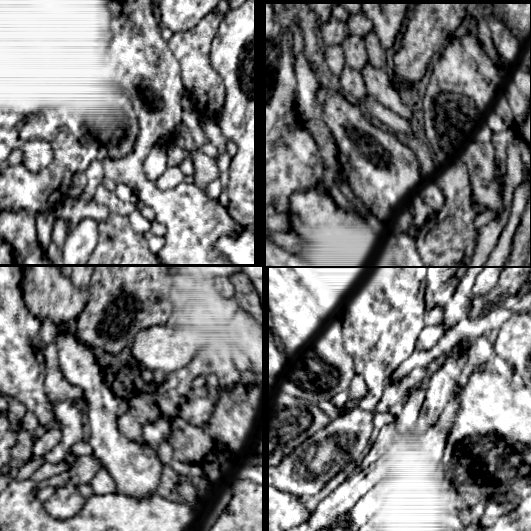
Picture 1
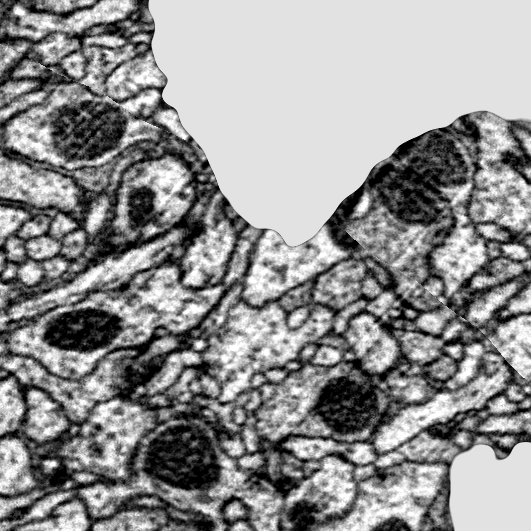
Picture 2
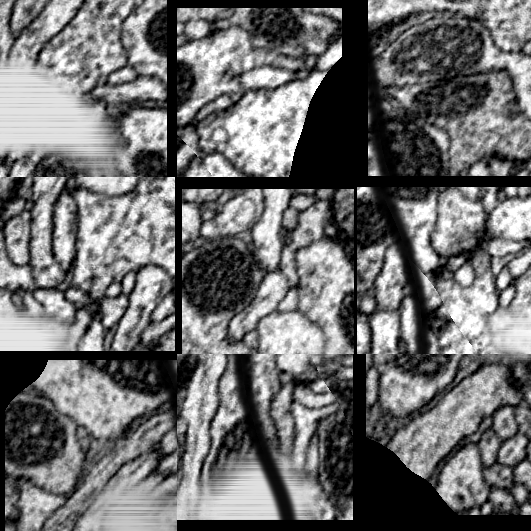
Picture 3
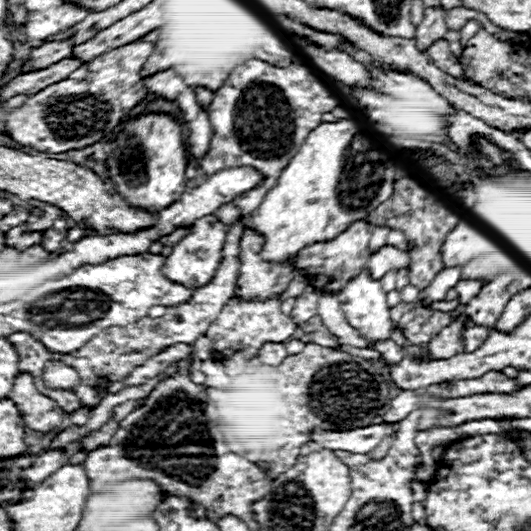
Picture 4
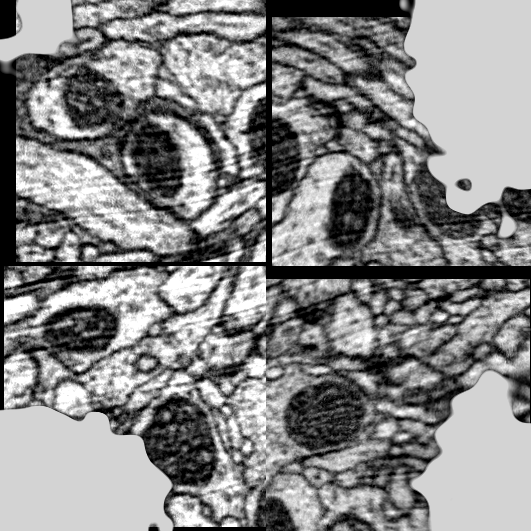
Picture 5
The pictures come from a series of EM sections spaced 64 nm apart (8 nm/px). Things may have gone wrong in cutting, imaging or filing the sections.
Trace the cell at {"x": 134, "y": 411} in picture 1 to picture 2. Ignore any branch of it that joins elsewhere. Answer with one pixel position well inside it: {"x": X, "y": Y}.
{"x": 441, "y": 370}

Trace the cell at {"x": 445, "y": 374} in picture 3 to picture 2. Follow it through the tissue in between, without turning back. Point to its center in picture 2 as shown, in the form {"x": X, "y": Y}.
{"x": 73, "y": 130}

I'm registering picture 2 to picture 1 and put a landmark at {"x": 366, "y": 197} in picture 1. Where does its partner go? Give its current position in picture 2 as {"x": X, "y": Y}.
{"x": 180, "y": 214}

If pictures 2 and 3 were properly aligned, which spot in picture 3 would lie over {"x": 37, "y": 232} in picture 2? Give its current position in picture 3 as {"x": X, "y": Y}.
{"x": 494, "y": 440}

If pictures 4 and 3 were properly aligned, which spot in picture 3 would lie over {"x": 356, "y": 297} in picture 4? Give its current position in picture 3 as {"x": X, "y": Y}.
{"x": 497, "y": 220}

